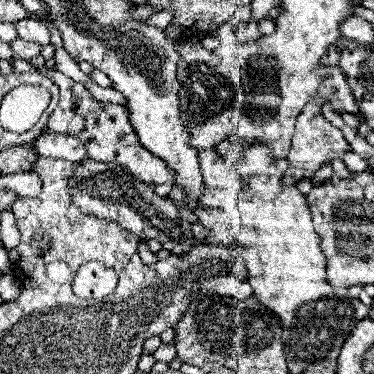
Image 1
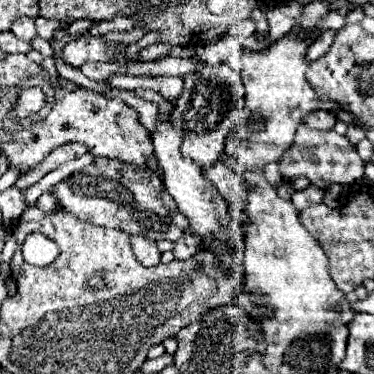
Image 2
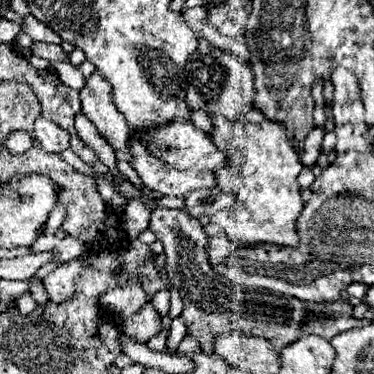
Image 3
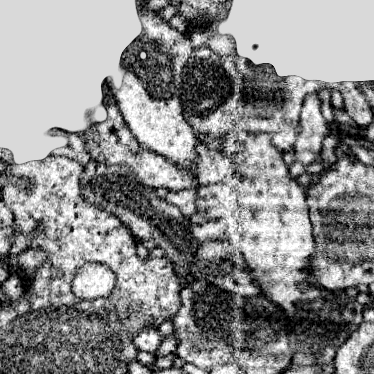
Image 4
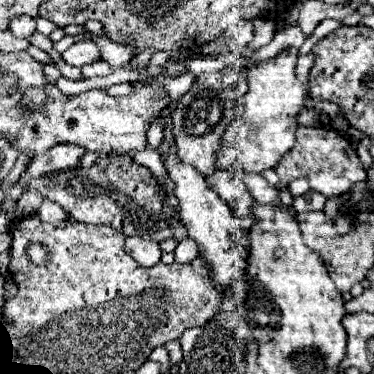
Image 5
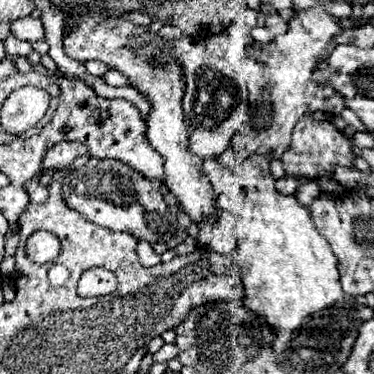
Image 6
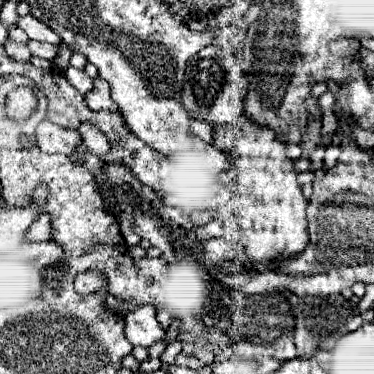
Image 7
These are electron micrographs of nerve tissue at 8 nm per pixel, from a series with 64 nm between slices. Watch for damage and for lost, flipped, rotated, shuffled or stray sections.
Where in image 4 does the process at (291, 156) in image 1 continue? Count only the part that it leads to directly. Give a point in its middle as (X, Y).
(307, 149)

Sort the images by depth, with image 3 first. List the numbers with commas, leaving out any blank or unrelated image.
3, 7, 4, 1, 6, 2, 5

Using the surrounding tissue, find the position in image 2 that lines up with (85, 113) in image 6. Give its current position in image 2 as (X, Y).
(83, 114)

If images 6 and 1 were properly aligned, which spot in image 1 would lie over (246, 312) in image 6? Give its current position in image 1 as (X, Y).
(249, 310)

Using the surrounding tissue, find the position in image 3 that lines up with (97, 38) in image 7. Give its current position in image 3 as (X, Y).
(95, 39)

